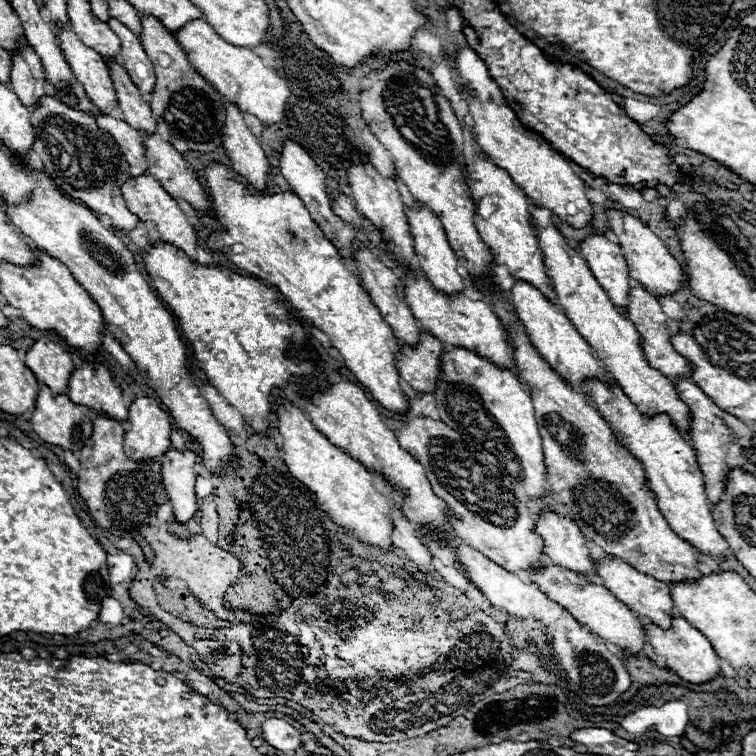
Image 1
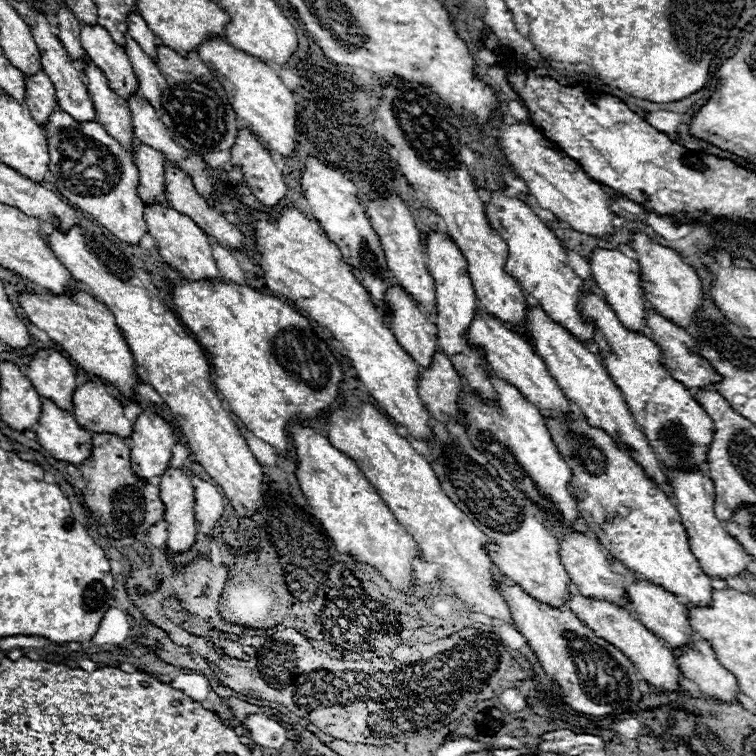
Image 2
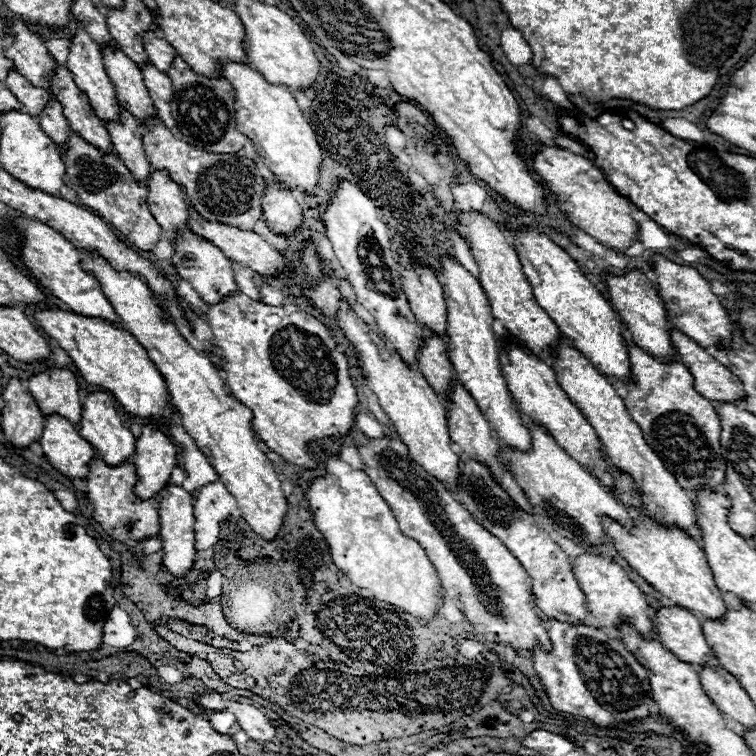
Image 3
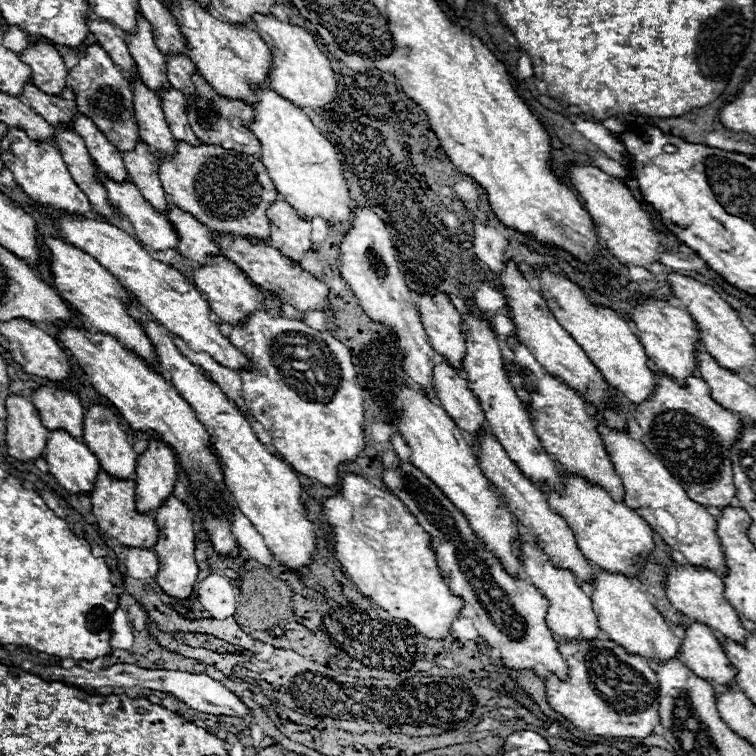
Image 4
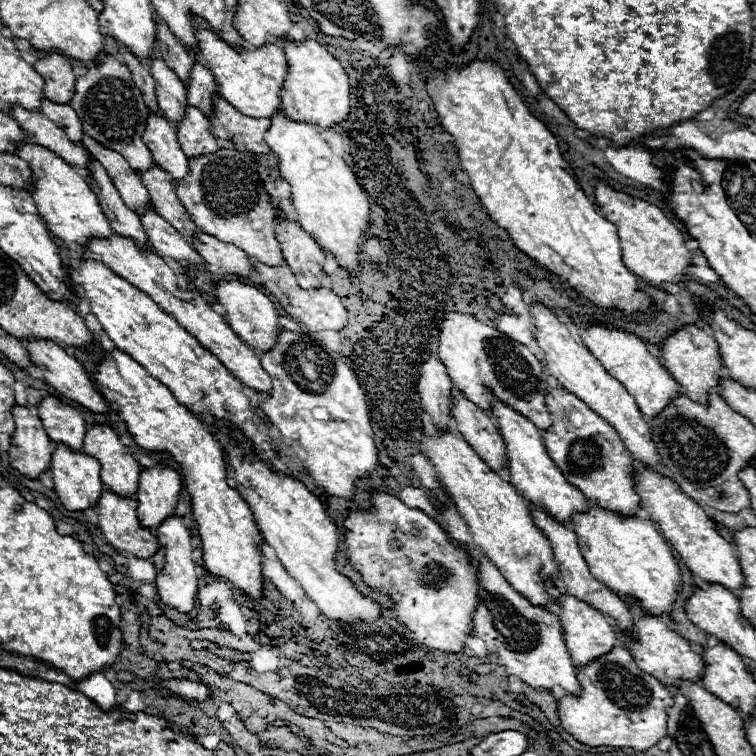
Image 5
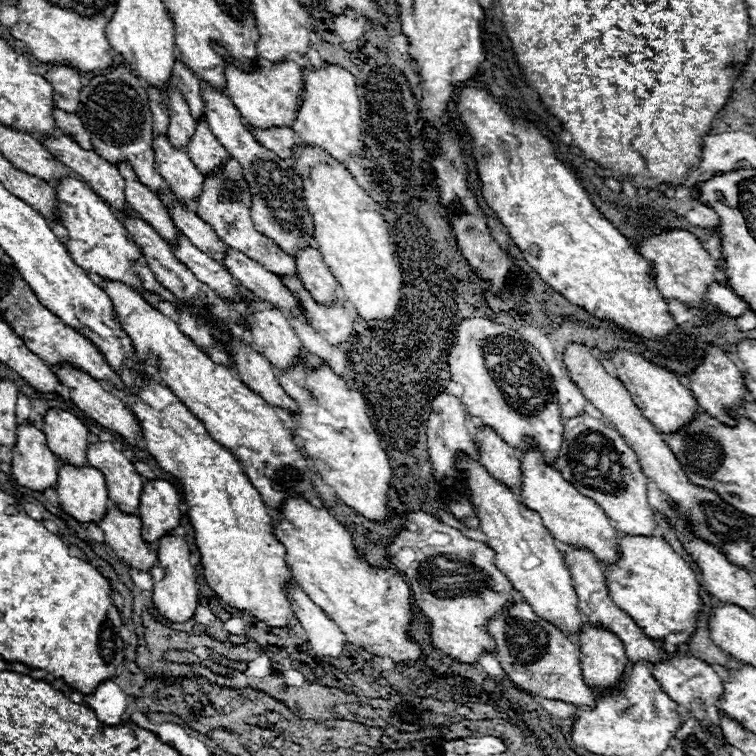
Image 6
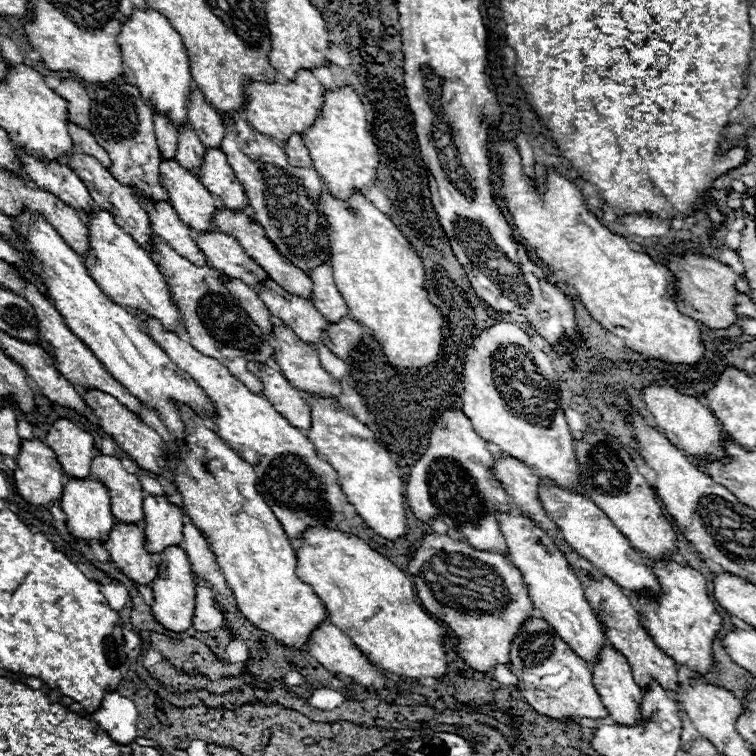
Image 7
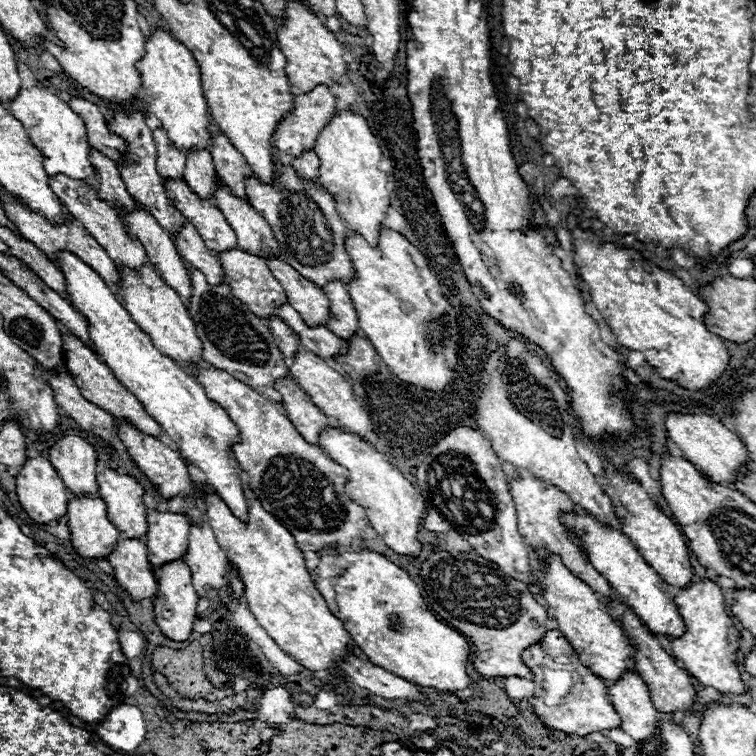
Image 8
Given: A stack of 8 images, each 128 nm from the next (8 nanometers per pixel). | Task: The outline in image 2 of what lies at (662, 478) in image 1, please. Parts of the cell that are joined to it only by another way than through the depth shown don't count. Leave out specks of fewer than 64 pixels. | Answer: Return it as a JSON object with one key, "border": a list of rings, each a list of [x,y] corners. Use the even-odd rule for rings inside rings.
{"border":[[[698,468],[694,470],[668,470],[666,472],[668,484],[670,484],[670,496],[674,498],[674,506],[680,514],[680,522],[686,528],[690,550],[698,558],[700,566],[708,576],[734,576],[738,572],[744,572],[750,556],[744,552],[744,548],[724,530],[722,522],[714,514],[714,484],[712,480]]]}

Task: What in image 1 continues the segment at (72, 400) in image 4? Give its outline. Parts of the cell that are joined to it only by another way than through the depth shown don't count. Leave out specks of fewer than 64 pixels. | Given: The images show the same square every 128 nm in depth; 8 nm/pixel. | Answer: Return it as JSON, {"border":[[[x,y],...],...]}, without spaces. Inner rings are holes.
{"border":[[[40,336],[26,352],[24,362],[40,384],[46,384],[54,394],[66,392],[74,364],[70,352],[60,342],[50,336]]]}

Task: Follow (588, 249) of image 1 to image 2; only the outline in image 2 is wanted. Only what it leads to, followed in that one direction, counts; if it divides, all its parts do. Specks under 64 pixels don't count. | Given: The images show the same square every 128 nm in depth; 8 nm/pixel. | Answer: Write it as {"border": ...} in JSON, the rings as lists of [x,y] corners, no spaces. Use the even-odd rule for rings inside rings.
{"border":[[[594,248],[590,258],[588,258],[588,264],[590,264],[596,286],[604,292],[604,298],[612,306],[612,310],[616,312],[618,320],[630,330],[644,332],[644,328],[646,328],[646,322],[644,322],[646,306],[644,306],[644,296],[640,290],[640,278],[638,278],[640,268],[638,268],[638,264],[632,258],[624,256],[620,250],[606,250],[606,248]]]}

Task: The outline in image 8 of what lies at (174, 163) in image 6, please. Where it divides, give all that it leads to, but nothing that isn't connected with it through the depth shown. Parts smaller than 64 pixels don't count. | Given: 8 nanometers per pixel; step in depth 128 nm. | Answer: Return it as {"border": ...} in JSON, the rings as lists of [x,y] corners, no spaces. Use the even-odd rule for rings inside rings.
{"border":[[[166,178],[164,188],[172,204],[182,212],[186,220],[194,224],[200,238],[204,244],[208,244],[210,250],[220,252],[236,246],[236,234],[218,206],[214,206],[210,200],[202,200],[196,192],[190,190],[184,180]]]}

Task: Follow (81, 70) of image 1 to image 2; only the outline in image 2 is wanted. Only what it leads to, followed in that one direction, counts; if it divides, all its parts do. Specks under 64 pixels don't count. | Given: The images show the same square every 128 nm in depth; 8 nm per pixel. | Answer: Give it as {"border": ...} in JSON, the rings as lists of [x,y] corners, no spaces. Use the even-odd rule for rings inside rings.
{"border":[[[88,62],[82,72],[86,76],[86,88],[96,110],[96,120],[110,136],[116,136],[116,140],[120,140],[120,144],[130,150],[134,134],[130,128],[132,124],[126,100],[108,88],[108,78],[94,62]]]}

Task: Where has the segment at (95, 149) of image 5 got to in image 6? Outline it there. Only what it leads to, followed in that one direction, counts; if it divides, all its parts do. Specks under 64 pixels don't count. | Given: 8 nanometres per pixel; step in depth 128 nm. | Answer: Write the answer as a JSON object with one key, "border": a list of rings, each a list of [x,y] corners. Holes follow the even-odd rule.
{"border":[[[120,162],[118,170],[126,182],[126,188],[124,188],[126,204],[142,220],[148,220],[148,224],[152,224],[152,228],[156,228],[156,232],[160,232],[160,236],[164,236],[164,240],[176,242],[178,228],[172,224],[162,200],[150,188],[144,188],[144,184],[140,184],[140,180],[136,180],[136,174],[128,166],[128,162]]]}

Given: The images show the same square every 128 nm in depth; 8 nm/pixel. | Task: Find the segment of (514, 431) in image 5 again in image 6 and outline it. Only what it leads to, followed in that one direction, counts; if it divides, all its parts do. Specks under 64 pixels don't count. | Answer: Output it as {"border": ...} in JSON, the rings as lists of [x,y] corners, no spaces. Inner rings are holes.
{"border":[[[530,448],[524,452],[524,456],[520,458],[520,472],[522,472],[522,488],[520,488],[522,502],[540,514],[544,526],[552,532],[556,540],[586,548],[594,552],[594,556],[602,562],[618,560],[618,534],[612,528],[610,518],[594,500],[582,496],[568,480],[564,480],[554,466],[546,464],[540,450]]]}

